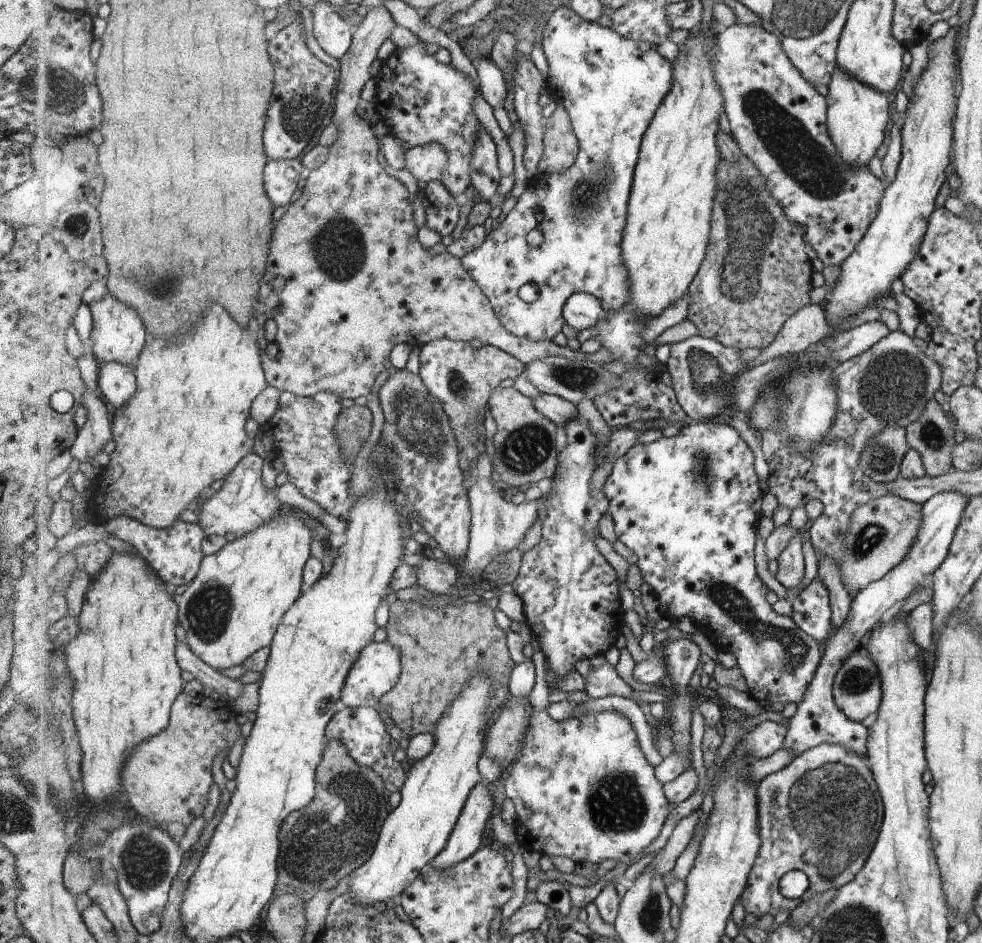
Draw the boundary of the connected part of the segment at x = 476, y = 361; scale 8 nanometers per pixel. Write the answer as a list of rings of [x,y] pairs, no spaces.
[[[447,337],[443,339],[435,338],[435,340],[421,346],[418,359],[418,375],[425,382],[425,386],[429,388],[429,394],[435,396],[443,404],[443,408],[453,425],[453,432],[457,436],[459,458],[462,458],[461,468],[468,474],[471,468],[471,461],[469,460],[479,458],[479,456],[485,454],[485,428],[483,422],[485,420],[485,410],[487,410],[487,405],[489,407],[493,391],[499,388],[499,384],[503,380],[507,380],[507,378],[515,379],[517,376],[521,376],[526,371],[526,365],[517,360],[517,357],[511,356],[511,354],[497,346],[482,345],[481,348],[477,349],[473,348],[469,341],[459,341]]]

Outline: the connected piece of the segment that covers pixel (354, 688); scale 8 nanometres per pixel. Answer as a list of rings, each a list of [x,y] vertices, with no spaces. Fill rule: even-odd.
[[[388,640],[369,644],[349,673],[341,693],[342,706],[372,707],[377,706],[385,694],[391,692],[400,682],[403,673],[402,651]]]

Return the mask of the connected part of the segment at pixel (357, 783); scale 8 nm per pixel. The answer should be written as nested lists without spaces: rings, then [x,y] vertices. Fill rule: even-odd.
[[[341,738],[328,742],[317,767],[317,790],[313,802],[302,810],[303,816],[293,834],[281,846],[281,860],[295,878],[299,878],[299,890],[307,890],[313,896],[315,890],[333,889],[351,872],[363,866],[371,858],[380,839],[383,822],[391,814],[388,790],[385,782],[373,768],[353,760],[349,748]]]

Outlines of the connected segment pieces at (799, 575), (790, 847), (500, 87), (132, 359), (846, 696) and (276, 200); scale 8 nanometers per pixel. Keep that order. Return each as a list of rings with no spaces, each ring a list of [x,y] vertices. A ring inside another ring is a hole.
[[[797,535],[791,546],[778,558],[778,571],[775,579],[786,588],[793,590],[805,578],[805,556],[803,556],[803,542],[805,536]]]
[[[823,743],[816,747],[811,747],[811,750],[807,750],[805,754],[801,754],[792,760],[785,768],[782,768],[780,771],[774,772],[769,776],[766,776],[761,784],[757,787],[757,798],[759,799],[758,809],[759,809],[759,824],[761,824],[761,838],[763,843],[761,848],[759,848],[759,856],[755,860],[755,866],[751,875],[749,876],[749,884],[745,888],[745,892],[740,898],[740,902],[744,906],[746,912],[752,912],[755,916],[765,916],[765,914],[771,914],[772,916],[777,916],[781,910],[793,910],[797,908],[799,904],[803,904],[805,900],[813,898],[815,894],[821,894],[821,892],[827,892],[827,890],[841,888],[845,884],[849,884],[851,880],[859,875],[862,868],[865,866],[871,852],[876,846],[880,832],[881,832],[881,822],[883,820],[883,805],[881,804],[881,791],[879,790],[876,777],[873,774],[872,768],[870,767],[870,762],[867,757],[845,748],[843,744],[833,744],[833,743]],[[795,868],[801,868],[807,873],[807,876],[810,880],[809,890],[795,900],[787,898],[779,887],[779,881]]]
[[[477,58],[472,61],[479,72],[480,88],[485,100],[493,108],[504,108],[508,94],[504,72],[492,59]]]
[[[108,292],[101,299],[89,305],[94,318],[93,332],[89,342],[90,352],[98,358],[101,365],[109,364],[109,362],[121,362],[127,366],[134,366],[143,352],[147,332],[143,326],[143,320],[139,317],[139,312]]]
[[[854,652],[840,668],[833,682],[837,708],[853,722],[867,723],[881,704],[881,678],[869,655]]]
[[[302,159],[270,160],[265,171],[265,188],[275,206],[291,204],[299,182],[306,178]]]

